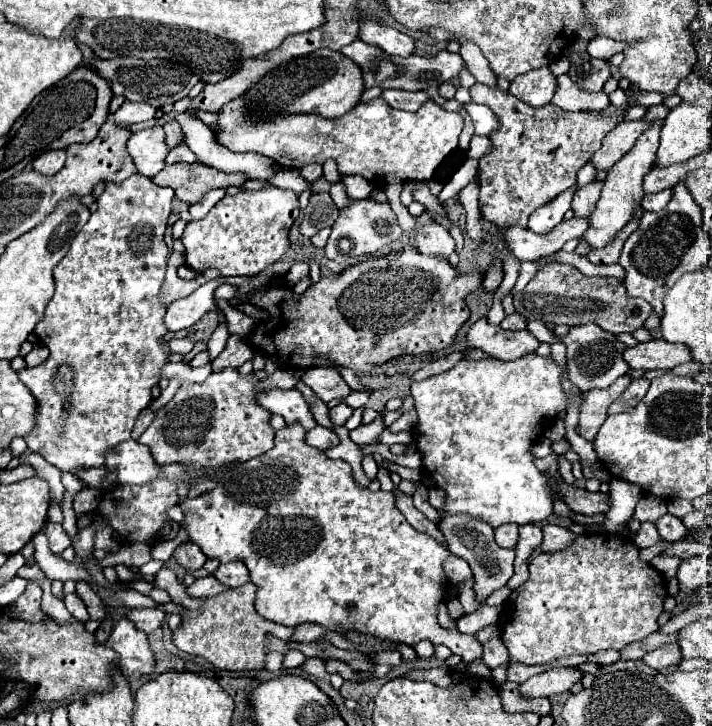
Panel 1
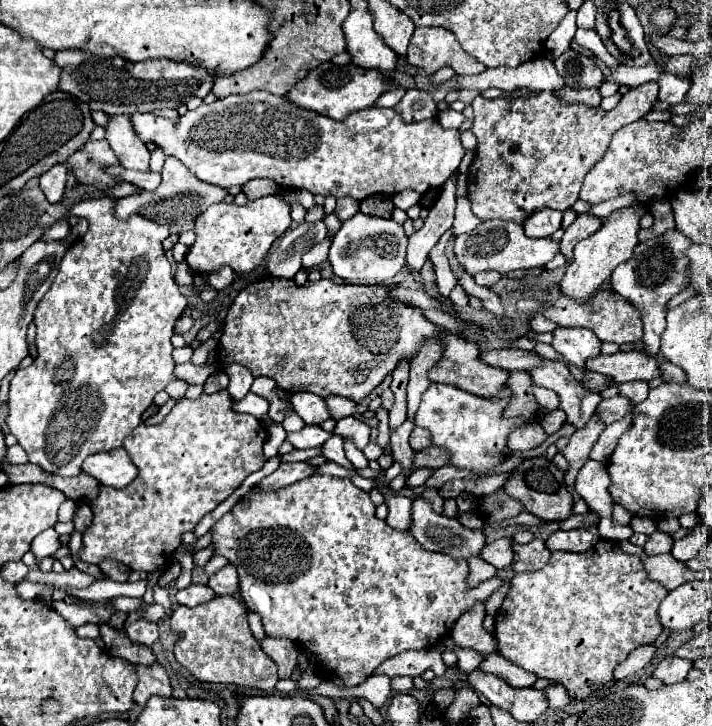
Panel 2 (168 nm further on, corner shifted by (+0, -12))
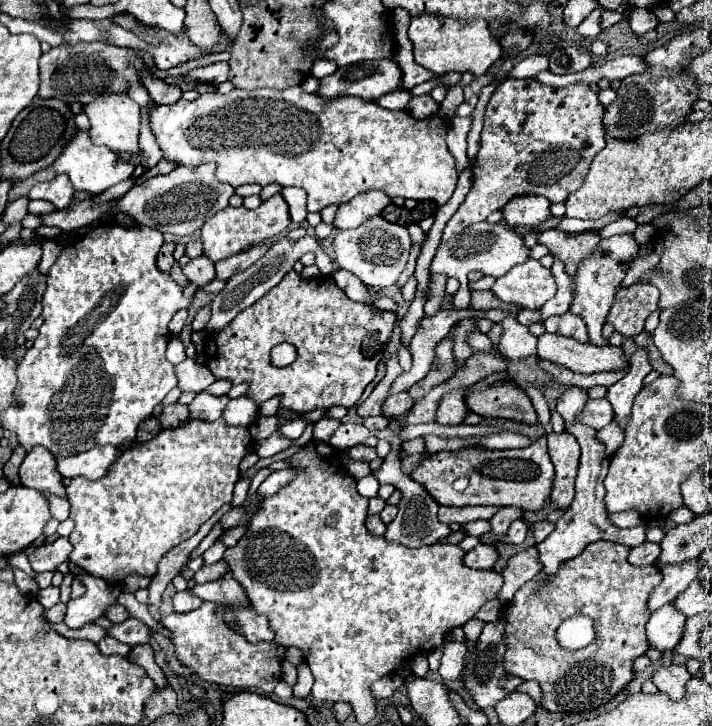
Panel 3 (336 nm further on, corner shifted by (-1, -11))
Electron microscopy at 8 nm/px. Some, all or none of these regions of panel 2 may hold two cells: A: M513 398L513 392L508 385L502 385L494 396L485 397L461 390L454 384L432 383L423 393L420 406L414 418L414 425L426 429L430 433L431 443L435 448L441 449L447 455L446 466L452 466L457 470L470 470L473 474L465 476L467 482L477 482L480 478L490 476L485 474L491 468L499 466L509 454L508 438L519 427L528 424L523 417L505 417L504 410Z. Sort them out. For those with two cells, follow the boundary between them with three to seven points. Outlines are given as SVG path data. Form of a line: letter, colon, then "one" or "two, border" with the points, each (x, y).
A: one

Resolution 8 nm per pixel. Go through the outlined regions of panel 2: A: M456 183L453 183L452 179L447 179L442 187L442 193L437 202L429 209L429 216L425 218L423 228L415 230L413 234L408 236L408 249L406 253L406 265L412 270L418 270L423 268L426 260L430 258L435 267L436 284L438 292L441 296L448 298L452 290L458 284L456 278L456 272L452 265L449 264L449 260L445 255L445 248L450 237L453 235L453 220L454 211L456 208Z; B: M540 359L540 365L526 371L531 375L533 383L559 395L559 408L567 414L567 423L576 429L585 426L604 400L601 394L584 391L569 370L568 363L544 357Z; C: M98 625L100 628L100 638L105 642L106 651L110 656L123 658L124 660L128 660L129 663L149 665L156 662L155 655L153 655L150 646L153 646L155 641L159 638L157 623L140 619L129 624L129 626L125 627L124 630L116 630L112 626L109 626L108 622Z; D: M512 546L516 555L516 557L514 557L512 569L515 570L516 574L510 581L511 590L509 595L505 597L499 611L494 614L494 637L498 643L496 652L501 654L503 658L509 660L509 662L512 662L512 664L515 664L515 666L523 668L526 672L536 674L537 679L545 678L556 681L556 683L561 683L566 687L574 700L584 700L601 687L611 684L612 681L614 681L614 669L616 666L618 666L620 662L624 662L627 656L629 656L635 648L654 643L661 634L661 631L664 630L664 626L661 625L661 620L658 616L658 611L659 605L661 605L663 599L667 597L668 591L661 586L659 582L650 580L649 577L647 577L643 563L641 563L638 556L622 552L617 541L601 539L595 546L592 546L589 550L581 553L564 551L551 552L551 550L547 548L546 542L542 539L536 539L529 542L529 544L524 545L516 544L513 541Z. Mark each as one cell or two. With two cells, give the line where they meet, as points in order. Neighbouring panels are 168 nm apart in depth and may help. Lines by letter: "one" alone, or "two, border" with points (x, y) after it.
A: two, border (451, 228), (432, 246), (428, 253), (429, 257)
B: one
C: two, border (124, 630), (125, 634), (133, 642), (149, 647)
D: two, border (552, 552), (546, 563), (541, 567), (516, 573)

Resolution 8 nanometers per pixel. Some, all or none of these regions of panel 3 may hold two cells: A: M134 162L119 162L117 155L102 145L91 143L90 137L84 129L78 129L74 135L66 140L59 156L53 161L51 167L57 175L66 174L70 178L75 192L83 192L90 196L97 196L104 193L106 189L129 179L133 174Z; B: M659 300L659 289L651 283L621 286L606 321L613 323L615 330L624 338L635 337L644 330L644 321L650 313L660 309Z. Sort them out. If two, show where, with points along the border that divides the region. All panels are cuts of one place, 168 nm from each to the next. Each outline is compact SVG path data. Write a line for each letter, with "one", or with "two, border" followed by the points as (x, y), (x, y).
A: one
B: one

